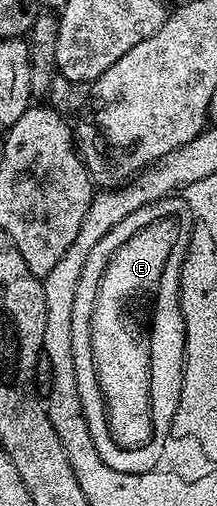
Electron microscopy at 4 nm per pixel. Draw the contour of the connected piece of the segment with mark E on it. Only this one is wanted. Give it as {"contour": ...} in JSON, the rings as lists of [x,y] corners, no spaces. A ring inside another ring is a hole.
{"contour":[[[176,208],[174,212],[168,212],[168,214],[158,214],[151,218],[151,221],[138,226],[124,242],[120,242],[108,256],[98,280],[96,280],[96,290],[94,290],[94,298],[92,298],[92,304],[90,304],[90,314],[80,318],[80,306],[74,308],[74,314],[72,315],[72,345],[74,346],[74,374],[78,377],[78,398],[82,398],[82,410],[86,414],[86,426],[90,426],[90,438],[94,438],[94,446],[98,450],[98,454],[102,458],[102,462],[106,462],[106,466],[111,468],[116,465],[116,438],[126,444],[126,446],[136,446],[140,442],[144,442],[148,438],[148,412],[146,412],[146,376],[154,376],[152,368],[154,368],[154,348],[152,348],[152,340],[154,340],[154,320],[158,318],[152,318],[152,314],[158,310],[158,298],[160,298],[160,286],[164,282],[164,276],[168,274],[168,270],[177,270],[176,262],[183,262],[184,256],[178,254],[178,248],[182,248],[178,236],[182,232],[182,222],[180,220],[180,208]],[[92,364],[96,367],[96,384],[100,387],[101,396],[92,396]]]}

